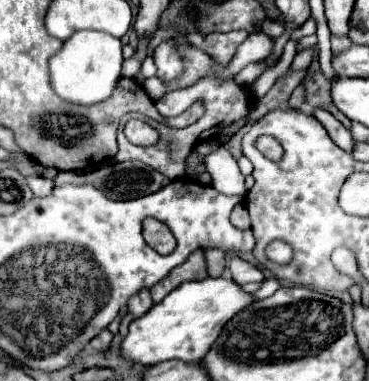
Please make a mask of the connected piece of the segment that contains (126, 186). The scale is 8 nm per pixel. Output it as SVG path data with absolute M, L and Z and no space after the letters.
M127 160L101 166L85 174L59 172L53 182L55 186L91 184L97 190L103 190L103 194L107 194L111 200L133 200L137 196L147 196L161 190L161 186L169 184L171 180L139 160Z

